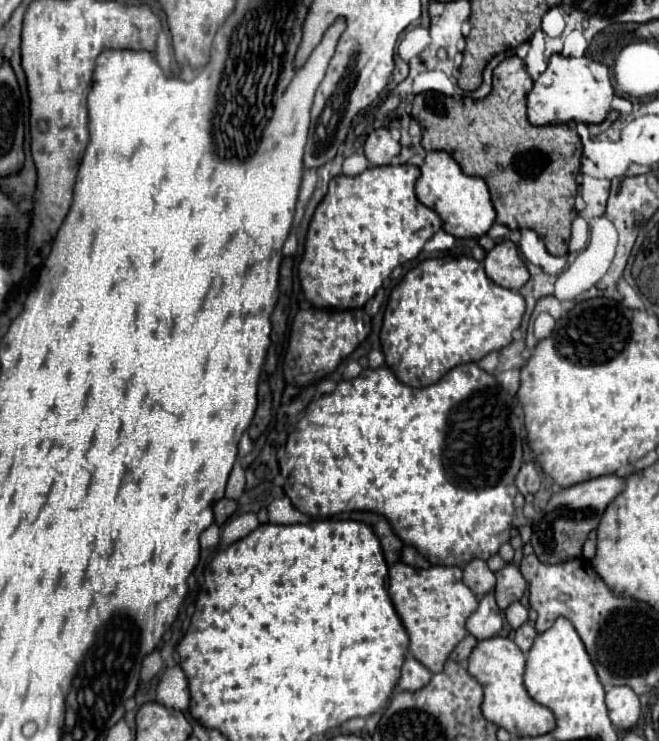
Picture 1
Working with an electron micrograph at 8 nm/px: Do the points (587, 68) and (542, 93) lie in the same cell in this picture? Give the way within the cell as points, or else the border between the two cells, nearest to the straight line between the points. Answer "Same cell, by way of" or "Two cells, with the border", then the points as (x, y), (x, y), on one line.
Same cell, by way of (564, 86)

